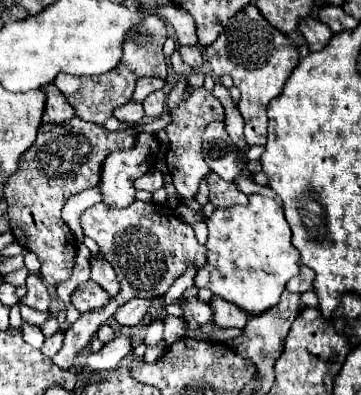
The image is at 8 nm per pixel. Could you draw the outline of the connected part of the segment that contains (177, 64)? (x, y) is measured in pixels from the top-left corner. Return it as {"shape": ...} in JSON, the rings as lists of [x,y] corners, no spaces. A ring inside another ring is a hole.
{"shape":[[[174,51],[172,53],[172,57],[170,57],[170,63],[172,63],[172,69],[174,69],[174,73],[178,73],[178,75],[188,75],[192,69],[182,61],[182,57],[180,57],[180,53],[178,51]]]}

